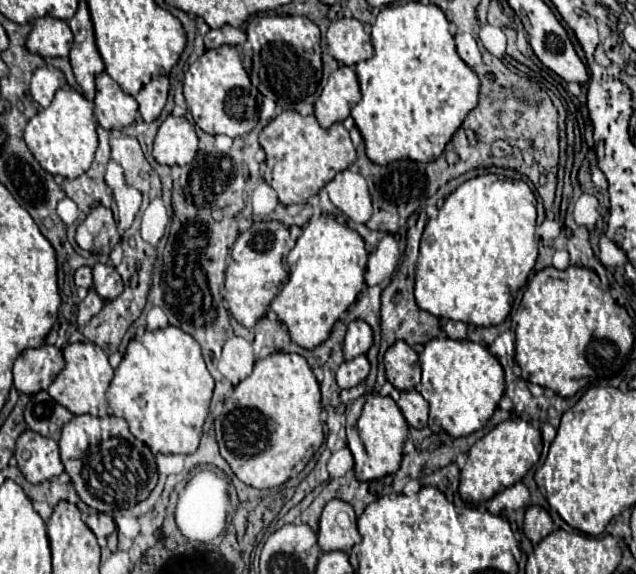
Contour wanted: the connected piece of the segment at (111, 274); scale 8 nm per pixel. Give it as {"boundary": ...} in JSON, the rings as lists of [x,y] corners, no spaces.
{"boundary":[[[97,263],[93,267],[93,281],[95,281],[95,291],[99,293],[101,299],[111,301],[111,299],[115,299],[123,291],[121,275],[111,265]]]}

